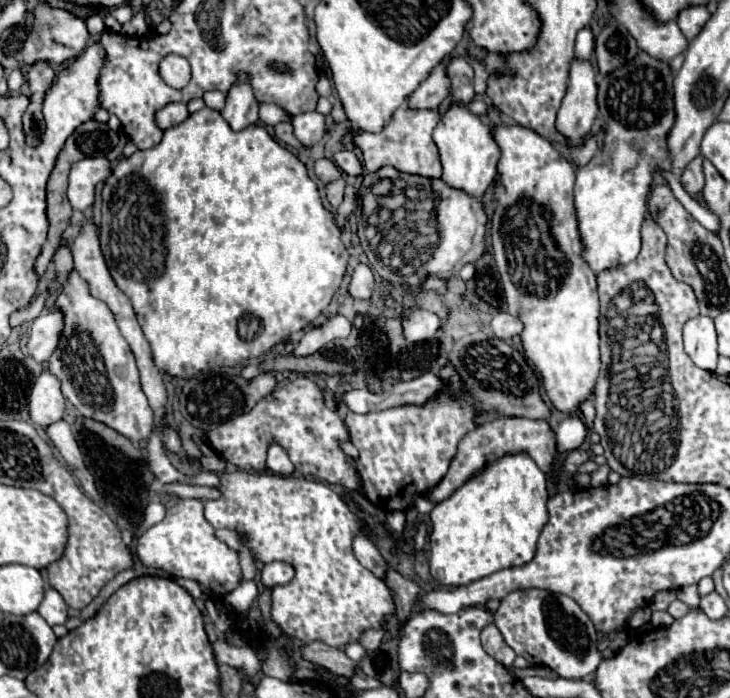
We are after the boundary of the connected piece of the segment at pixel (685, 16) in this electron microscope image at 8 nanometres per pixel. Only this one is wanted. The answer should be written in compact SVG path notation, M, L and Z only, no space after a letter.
M693 6L693 8L685 8L685 10L679 12L677 24L679 24L683 36L687 40L693 40L701 32L701 28L707 24L709 16L711 14L707 12L705 6Z

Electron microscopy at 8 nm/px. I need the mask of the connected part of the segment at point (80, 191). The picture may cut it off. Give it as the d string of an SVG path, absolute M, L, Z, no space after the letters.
M103 156L85 158L73 164L69 174L69 186L67 186L67 198L73 210L89 208L95 200L95 186L99 182L105 182L109 174L111 174L109 160Z

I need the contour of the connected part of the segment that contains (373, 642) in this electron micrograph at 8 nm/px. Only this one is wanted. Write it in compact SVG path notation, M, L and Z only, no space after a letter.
M381 628L381 630L367 630L367 632L361 634L359 644L365 648L365 652L373 652L373 650L379 648L383 636L385 636L385 628Z

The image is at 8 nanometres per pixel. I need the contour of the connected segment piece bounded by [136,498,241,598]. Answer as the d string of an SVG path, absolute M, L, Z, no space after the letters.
M181 500L167 510L165 518L151 526L137 542L136 554L147 568L157 568L173 578L191 578L205 584L215 598L223 598L227 592L239 586L241 568L237 552L229 550L215 538L215 530L203 516L201 500Z

